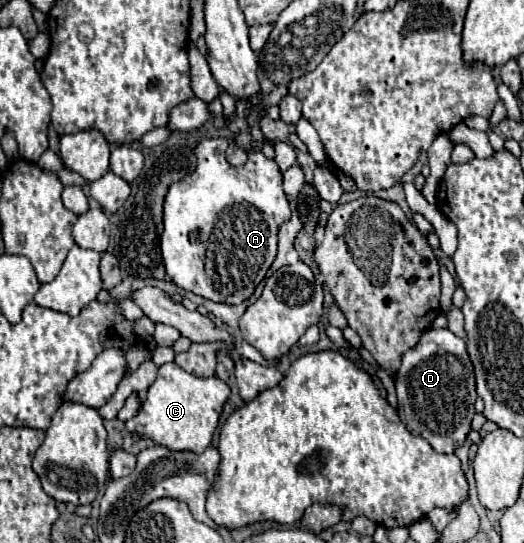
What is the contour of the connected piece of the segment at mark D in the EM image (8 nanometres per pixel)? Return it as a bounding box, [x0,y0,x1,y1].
[397,328,477,454]

